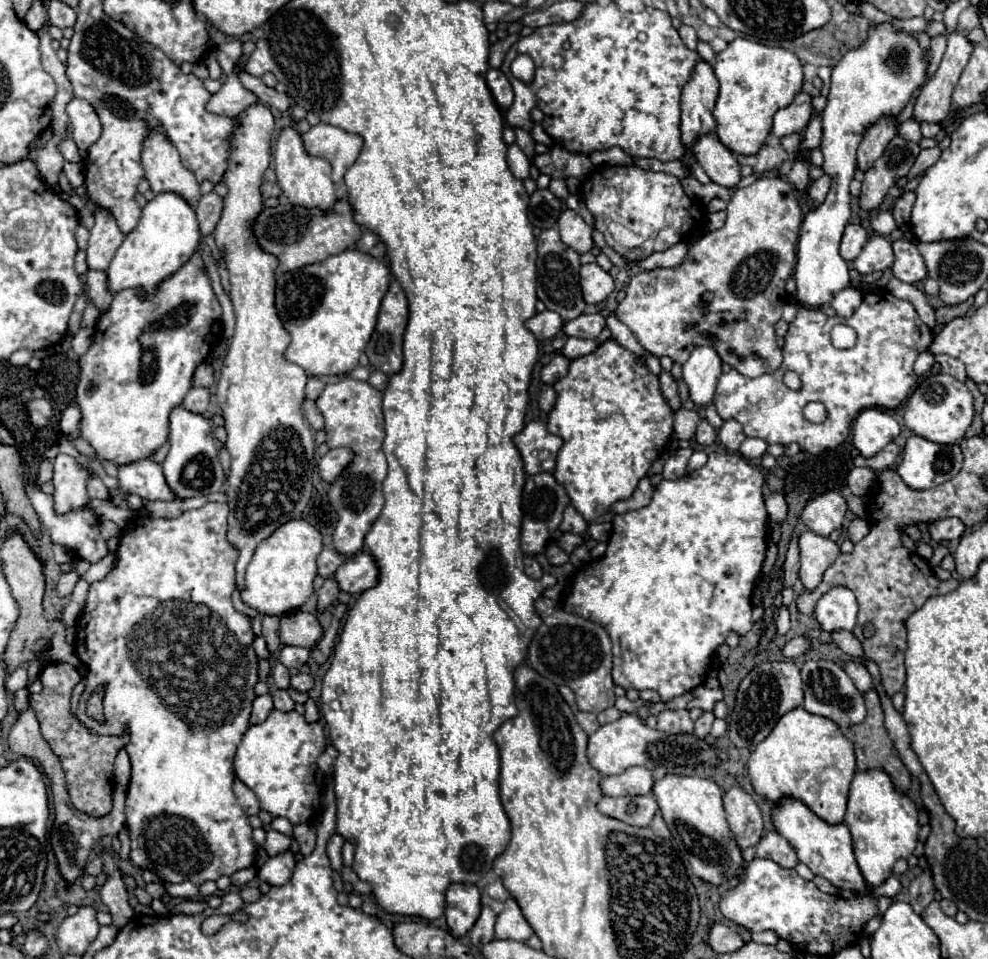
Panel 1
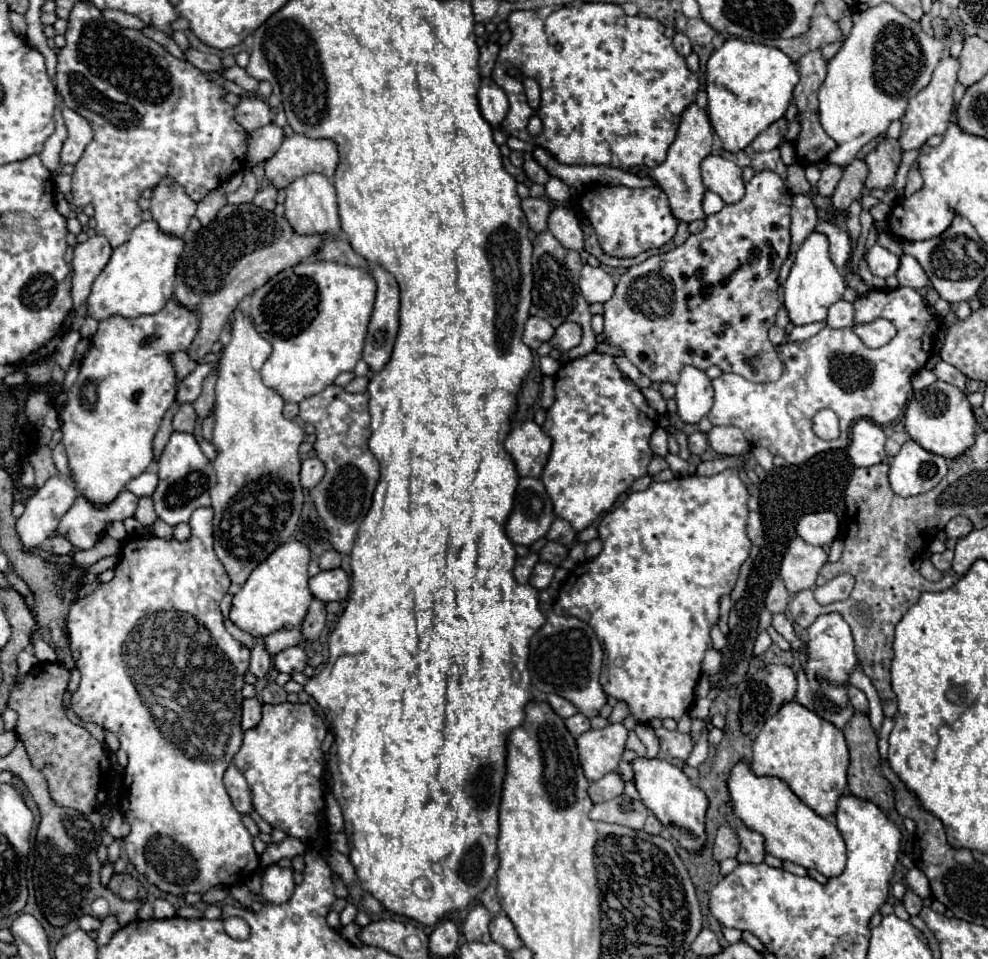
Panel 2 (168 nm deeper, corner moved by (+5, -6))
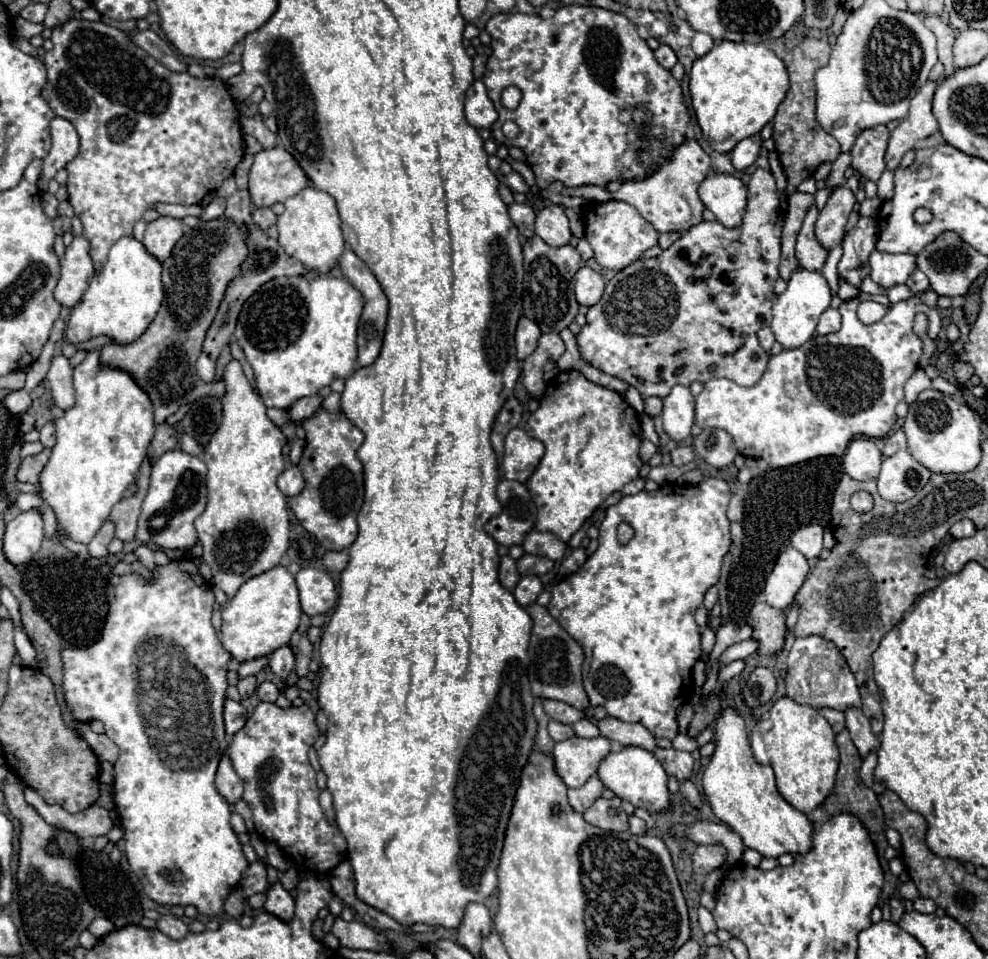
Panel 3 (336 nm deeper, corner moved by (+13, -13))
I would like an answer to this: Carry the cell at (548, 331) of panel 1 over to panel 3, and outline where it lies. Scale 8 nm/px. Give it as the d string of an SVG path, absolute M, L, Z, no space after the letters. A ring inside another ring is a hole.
M522 316L516 326L516 350L518 350L516 358L524 360L528 354L532 354L536 350L538 338L540 338L540 328L532 320Z

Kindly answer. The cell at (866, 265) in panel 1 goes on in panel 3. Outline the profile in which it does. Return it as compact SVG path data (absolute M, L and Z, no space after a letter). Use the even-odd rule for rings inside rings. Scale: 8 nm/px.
M872 252L870 258L870 266L872 266L872 274L870 278L884 286L896 286L896 284L904 284L908 280L908 276L916 270L916 256L914 254L886 254L886 252Z

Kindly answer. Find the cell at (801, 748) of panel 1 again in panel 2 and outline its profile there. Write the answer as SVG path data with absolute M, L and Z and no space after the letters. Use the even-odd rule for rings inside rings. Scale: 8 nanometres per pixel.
M784 703L784 707L768 719L752 745L752 771L758 777L782 779L794 795L820 817L836 813L838 799L846 791L848 747L840 729L820 719L816 713L800 707L800 703Z

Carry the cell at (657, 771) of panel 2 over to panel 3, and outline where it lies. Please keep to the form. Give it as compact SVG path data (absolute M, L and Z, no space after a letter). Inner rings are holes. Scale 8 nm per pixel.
M624 746L612 750L608 756L602 758L598 766L598 776L606 788L610 788L622 800L632 802L636 808L644 808L648 812L660 812L670 806L670 792L668 792L668 774L660 762L656 762L654 754L640 748L640 746Z

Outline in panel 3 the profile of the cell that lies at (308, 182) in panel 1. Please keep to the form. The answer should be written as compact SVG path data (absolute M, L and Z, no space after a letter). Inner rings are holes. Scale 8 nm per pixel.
M312 186L300 190L292 198L284 202L286 210L282 216L278 216L278 242L284 246L284 250L302 262L306 270L312 270L316 274L328 274L336 268L342 252L344 252L344 238L340 230L340 216L336 210L336 202L330 194L324 194Z

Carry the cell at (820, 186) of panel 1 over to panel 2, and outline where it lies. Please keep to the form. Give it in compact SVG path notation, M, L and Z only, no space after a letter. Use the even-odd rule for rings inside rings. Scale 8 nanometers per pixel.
M826 165L826 169L822 171L820 181L816 183L818 193L824 195L824 197L826 197L826 195L832 195L834 189L836 189L836 185L838 185L838 181L840 181L840 177L842 177L842 169L840 169L840 167Z

